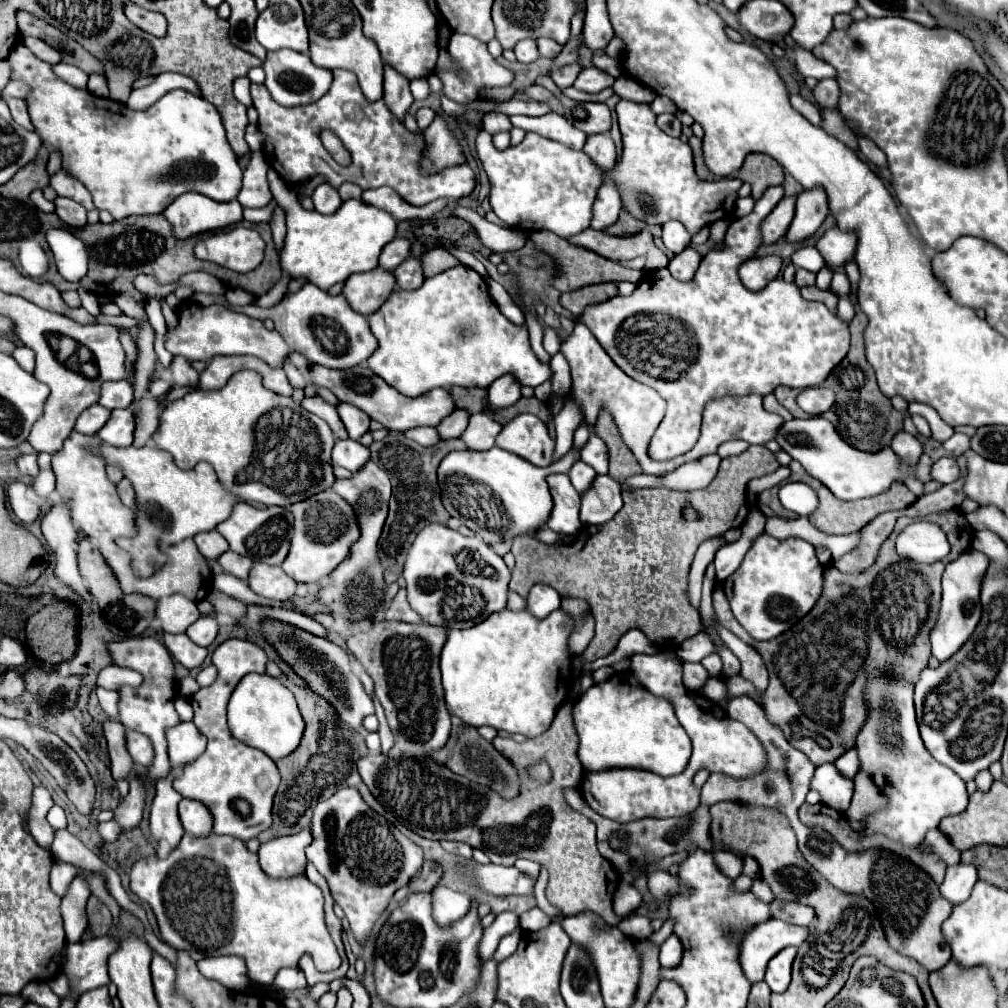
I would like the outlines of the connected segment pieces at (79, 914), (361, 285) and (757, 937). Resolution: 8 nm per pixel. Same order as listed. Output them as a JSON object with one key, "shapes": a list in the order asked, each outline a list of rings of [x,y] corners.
{"shapes":[[[[75,877],[69,893],[63,897],[61,913],[63,913],[63,925],[68,942],[79,941],[88,925],[86,915],[86,903],[91,895],[91,889],[85,881],[85,877]]],[[[377,267],[365,273],[353,273],[345,283],[343,295],[347,297],[355,311],[371,315],[383,305],[383,301],[393,293],[393,289],[395,289],[393,271]]],[[[771,919],[747,931],[741,943],[739,957],[745,977],[751,983],[761,981],[765,977],[765,967],[769,959],[789,945],[799,947],[811,931],[811,927],[797,927],[781,919]]]]}

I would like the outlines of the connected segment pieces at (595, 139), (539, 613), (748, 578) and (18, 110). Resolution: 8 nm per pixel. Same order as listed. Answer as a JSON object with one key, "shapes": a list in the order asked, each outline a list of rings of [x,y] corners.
{"shapes":[[[[601,133],[601,135],[589,135],[587,143],[583,147],[583,151],[589,155],[589,159],[603,171],[611,171],[617,163],[617,151],[615,151],[615,143],[609,137],[609,133]]],[[[535,585],[527,595],[527,609],[535,617],[547,617],[561,605],[561,595],[549,585]]],[[[763,533],[751,543],[741,567],[725,583],[725,591],[737,621],[749,635],[755,641],[769,641],[813,609],[817,597],[821,597],[823,571],[825,567],[819,563],[811,543],[797,537],[779,541]]],[[[11,97],[11,99],[7,99],[7,105],[9,105],[9,109],[11,109],[13,119],[15,119],[21,127],[33,131],[33,123],[31,123],[29,113],[27,113],[27,101],[25,101],[25,99],[13,99],[13,97]]]]}

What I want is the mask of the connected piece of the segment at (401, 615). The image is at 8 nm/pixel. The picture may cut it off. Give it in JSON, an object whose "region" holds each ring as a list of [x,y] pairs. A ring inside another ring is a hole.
{"region":[[[399,589],[399,593],[395,595],[391,607],[385,613],[385,619],[395,619],[395,621],[405,621],[405,623],[421,623],[421,615],[417,615],[409,601],[407,601],[407,589]]]}

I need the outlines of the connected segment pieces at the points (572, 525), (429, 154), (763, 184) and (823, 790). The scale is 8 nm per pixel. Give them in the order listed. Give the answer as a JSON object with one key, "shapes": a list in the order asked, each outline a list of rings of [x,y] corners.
{"shapes":[[[[557,473],[547,477],[551,495],[553,495],[553,511],[547,519],[547,527],[561,535],[575,535],[581,529],[579,521],[579,493],[569,481],[567,473]]],[[[435,115],[433,123],[425,129],[425,159],[421,161],[425,173],[435,173],[447,165],[461,165],[463,161],[463,149],[451,133],[447,121],[441,115]]],[[[749,153],[735,177],[751,185],[751,195],[757,201],[765,189],[783,183],[783,167],[765,153]]],[[[825,763],[817,767],[811,781],[811,789],[817,789],[821,793],[821,801],[839,813],[847,811],[853,797],[853,787],[853,779],[841,775],[835,763]]]]}

